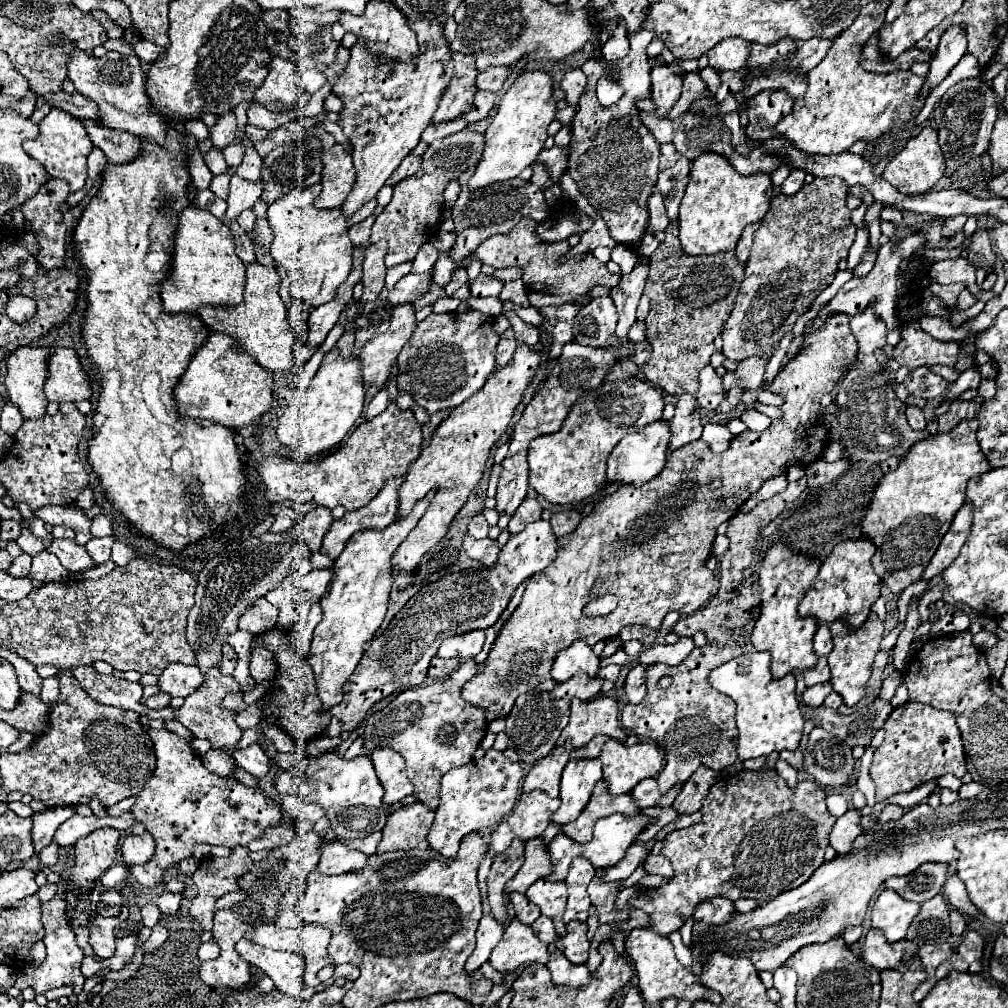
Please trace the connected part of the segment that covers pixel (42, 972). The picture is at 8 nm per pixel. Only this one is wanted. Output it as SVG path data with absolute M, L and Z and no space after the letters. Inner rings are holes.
M55 896L53 900L45 902L43 906L43 926L45 926L45 946L47 946L47 958L39 968L27 968L23 972L19 972L15 986L17 988L35 988L37 994L57 988L57 986L73 986L73 994L81 994L83 992L83 984L85 984L85 976L81 974L81 960L85 958L83 950L77 946L75 942L75 934L65 918L65 898L63 896Z

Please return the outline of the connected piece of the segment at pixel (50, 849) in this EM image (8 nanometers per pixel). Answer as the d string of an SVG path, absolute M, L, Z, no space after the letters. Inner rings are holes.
M55 842L49 844L47 848L43 848L41 854L39 854L41 866L51 866L51 864L55 864L55 862L57 862L57 850L59 850L59 846L57 846Z

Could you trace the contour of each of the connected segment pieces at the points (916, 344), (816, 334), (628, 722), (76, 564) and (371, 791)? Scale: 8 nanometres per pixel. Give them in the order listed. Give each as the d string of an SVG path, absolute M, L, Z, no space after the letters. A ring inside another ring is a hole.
M913 324L913 328L905 328L901 336L901 342L895 346L895 360L909 370L933 364L955 366L959 360L957 342L939 342L925 334L919 324Z
M821 306L817 318L809 324L803 344L799 352L787 362L787 366L781 368L781 372L773 378L769 390L773 394L779 394L785 398L785 402L779 406L783 412L781 418L773 420L771 426L763 432L751 432L745 430L739 436L735 436L729 444L729 448L721 454L711 452L707 442L695 440L691 444L685 444L683 448L677 448L669 454L667 464L657 478L645 482L643 486L635 484L619 484L619 488L599 500L589 516L585 516L579 526L569 534L561 536L557 540L557 558L543 570L529 578L527 588L523 592L521 604L515 608L515 612L509 616L509 620L501 626L489 656L485 660L485 668L481 674L473 676L463 688L461 696L473 706L483 706L487 714L487 722L493 722L497 718L505 718L517 696L521 696L527 690L537 688L541 682L549 680L551 664L555 654L569 646L575 640L585 640L589 646L619 636L623 626L631 624L643 624L649 628L659 630L663 624L663 618L669 610L679 610L683 614L691 614L705 606L709 598L713 596L716 587L716 577L707 566L707 558L711 554L713 540L717 536L717 526L725 520L729 520L733 514L737 514L739 506L757 492L763 482L777 474L785 474L787 468L801 464L807 466L821 458L823 444L825 448L831 442L829 428L811 418L819 418L821 412L821 396L835 390L841 376L849 372L856 360L857 344L853 334L849 332L849 316L847 314L829 314L827 306ZM799 426L805 426L805 436L797 440L795 430ZM721 480L723 486L717 490L711 490L711 482ZM711 500L723 500L723 508L709 510ZM613 594L619 600L619 606L601 618L585 618L581 616L583 604L593 600L595 596Z
M727 642L725 646L721 644L705 644L701 648L693 648L693 652L679 664L679 666L665 666L665 664L653 664L647 668L645 672L645 680L647 680L647 696L643 698L641 704L627 704L621 712L621 722L623 726L633 732L635 736L645 736L655 740L667 756L665 768L661 770L659 776L667 776L669 778L669 788L675 782L683 782L685 778L689 778L699 764L705 764L711 770L723 770L727 766L731 766L737 760L737 726L735 726L735 704L729 696L713 690L707 682L707 676L713 668L717 668L717 664L725 664L731 658L741 656L741 646L737 642ZM669 674L673 678L673 686L669 686L667 690L659 690L657 688L657 678Z
M51 540L51 544L45 550L55 554L69 572L81 572L85 568L95 566L93 560L89 560L85 546L75 544L75 540Z
M323 754L317 758L305 758L283 770L275 778L275 794L293 794L303 802L317 804L325 810L331 828L341 838L365 838L373 832L383 830L383 786L375 776L373 764L367 756L345 760L339 754Z

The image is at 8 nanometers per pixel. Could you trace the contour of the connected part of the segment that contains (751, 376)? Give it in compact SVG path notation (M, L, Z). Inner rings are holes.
M749 356L739 362L735 374L739 376L739 382L743 388L763 388L765 386L765 368L767 360L763 356Z

